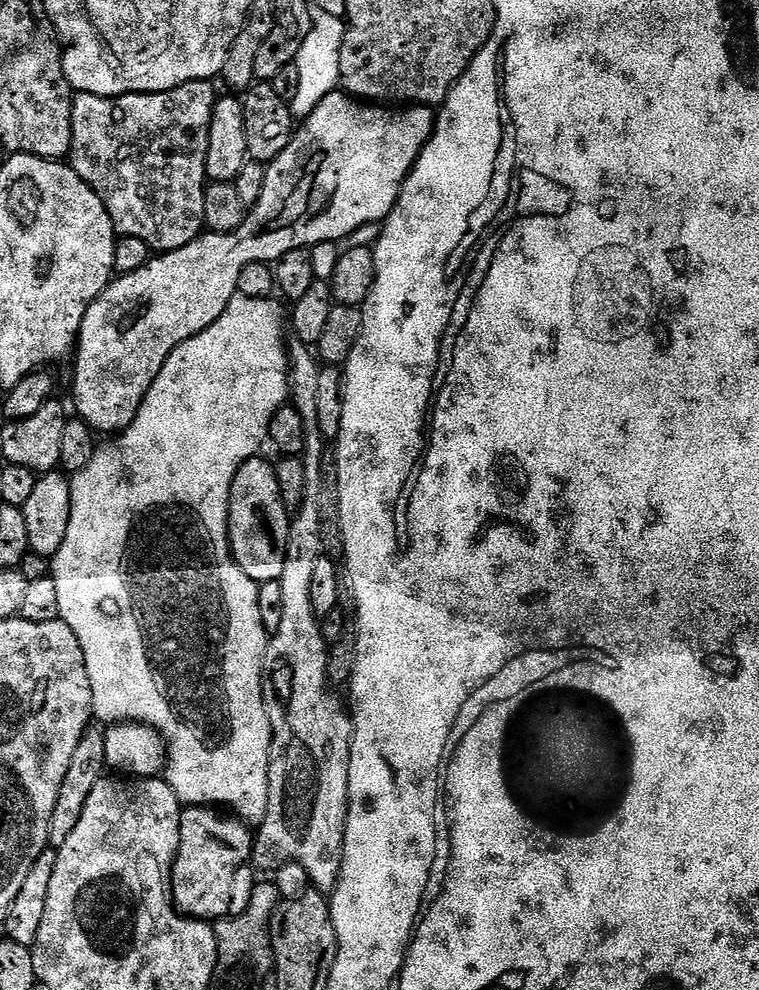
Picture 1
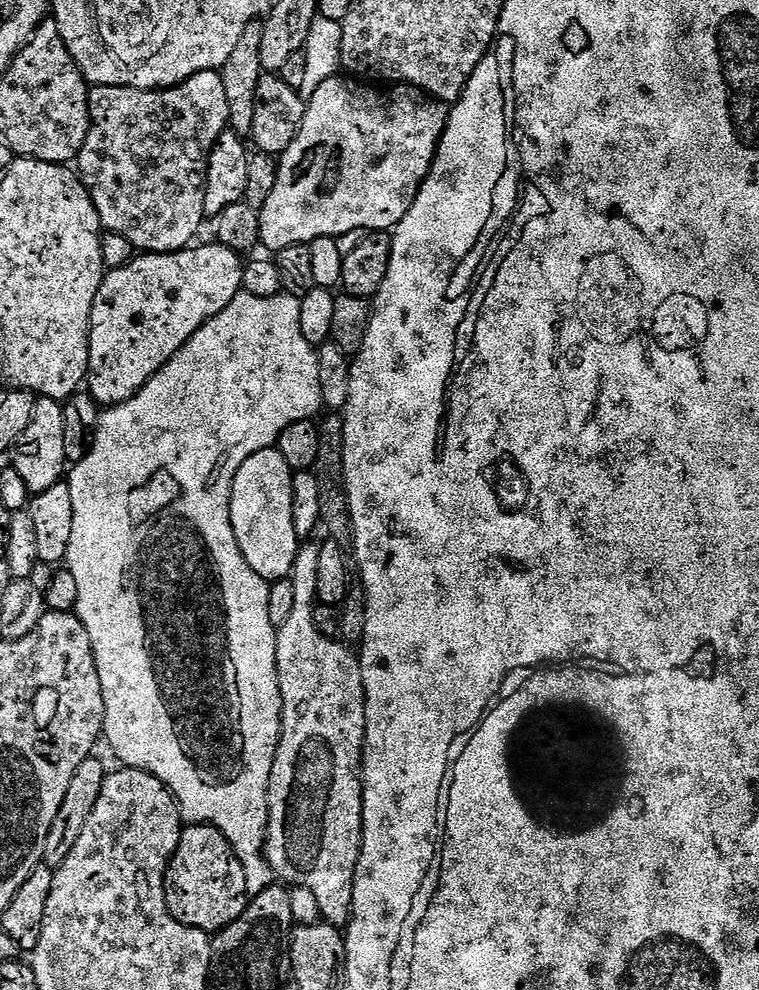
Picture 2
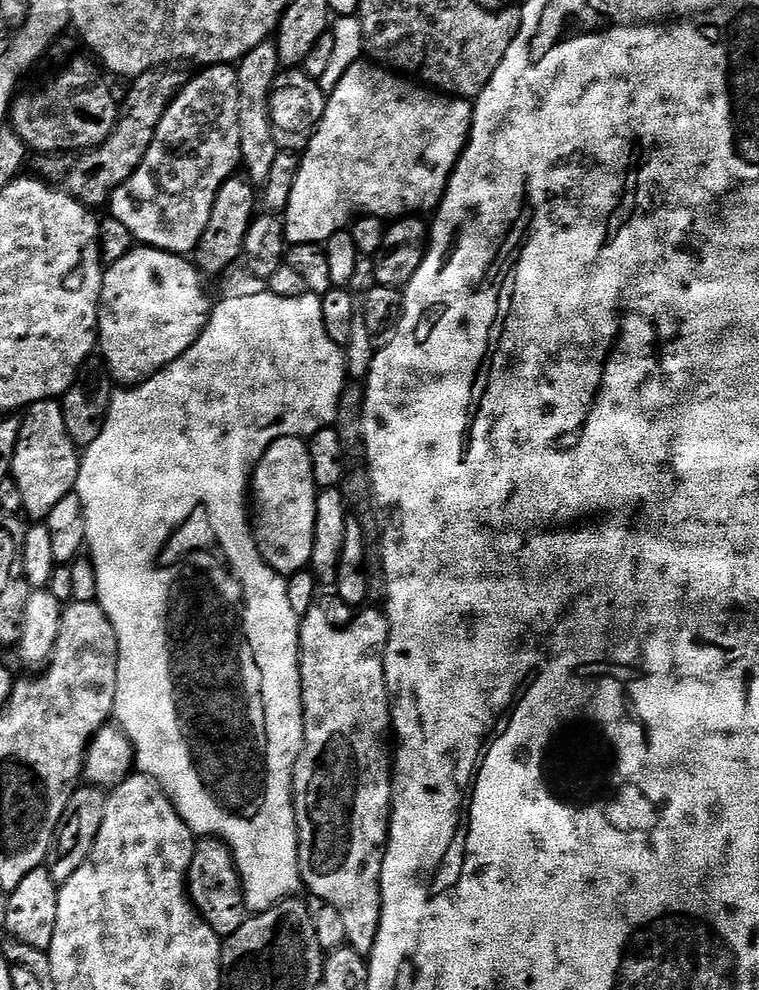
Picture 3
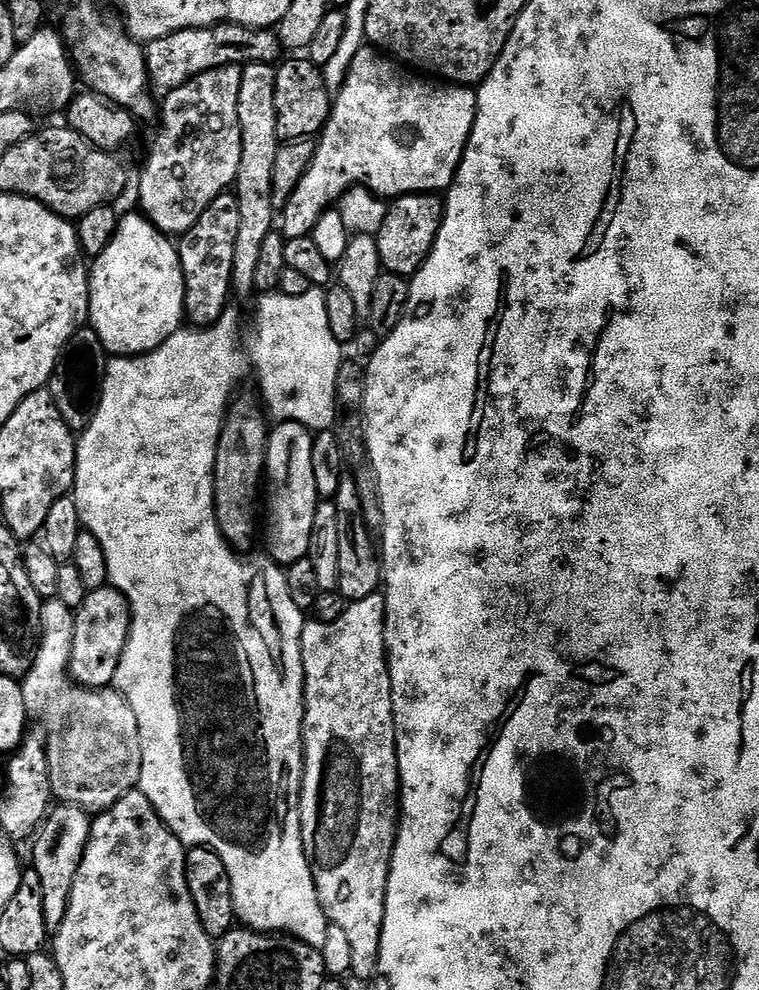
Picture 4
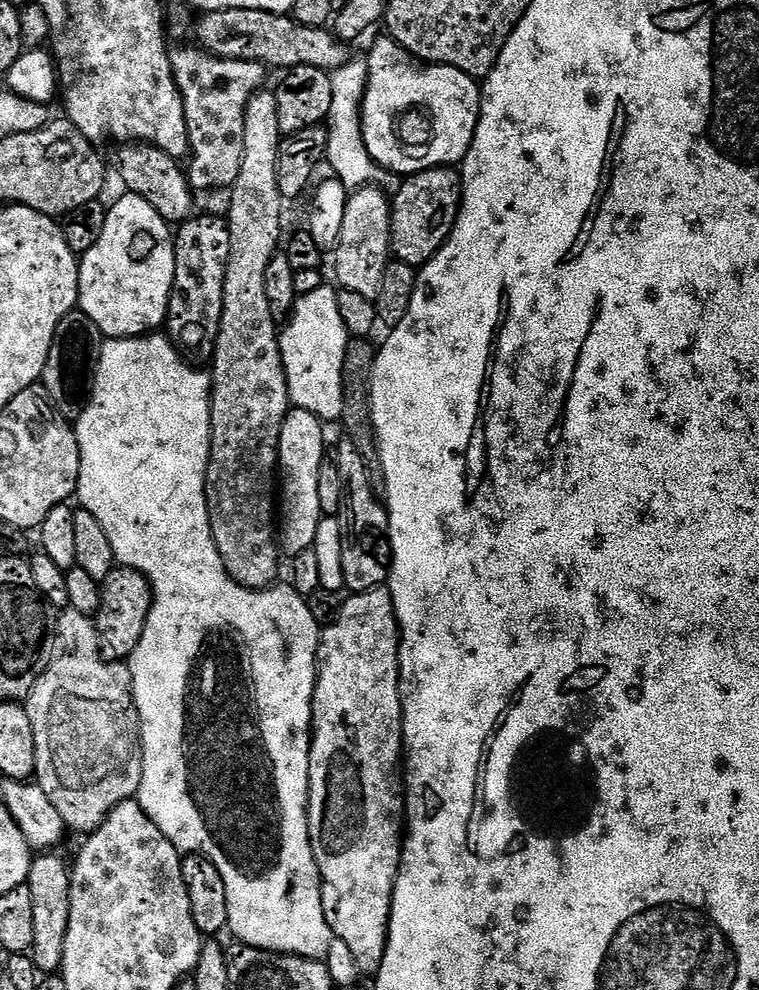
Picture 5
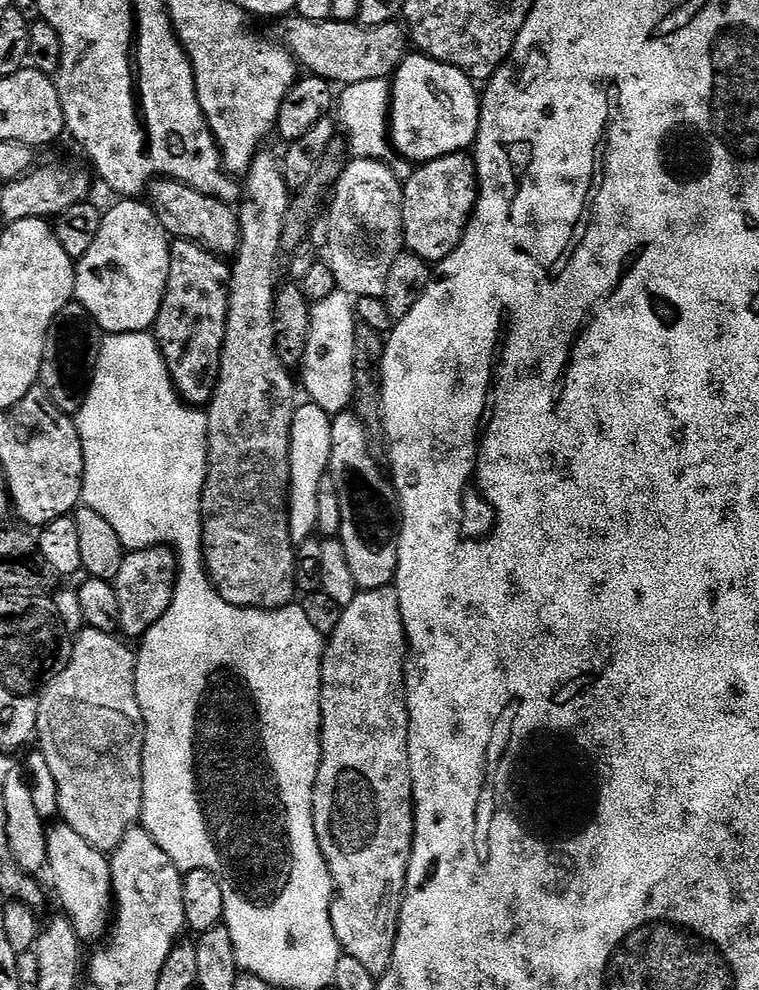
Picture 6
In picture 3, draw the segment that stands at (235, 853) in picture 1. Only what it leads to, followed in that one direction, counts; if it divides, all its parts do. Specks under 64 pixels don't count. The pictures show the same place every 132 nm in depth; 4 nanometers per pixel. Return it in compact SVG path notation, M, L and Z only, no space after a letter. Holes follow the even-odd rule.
M200 838L195 841L192 861L188 863L186 891L200 917L216 931L217 936L229 936L239 926L242 919L240 874L236 871L236 862L223 840Z

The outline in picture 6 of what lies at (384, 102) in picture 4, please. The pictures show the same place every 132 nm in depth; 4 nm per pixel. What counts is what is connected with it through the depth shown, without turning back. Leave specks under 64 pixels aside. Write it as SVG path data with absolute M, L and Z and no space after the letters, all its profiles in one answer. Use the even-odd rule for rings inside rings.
M409 54L396 67L390 83L390 144L406 159L413 160L413 165L427 164L455 152L468 152L475 145L482 96L477 81L462 70L423 54Z

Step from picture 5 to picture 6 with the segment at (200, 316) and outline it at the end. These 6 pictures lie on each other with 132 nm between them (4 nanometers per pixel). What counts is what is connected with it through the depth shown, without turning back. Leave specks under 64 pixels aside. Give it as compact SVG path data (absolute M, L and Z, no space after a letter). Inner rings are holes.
M189 240L171 241L170 274L154 325L154 335L176 392L185 404L206 406L212 401L226 334L231 277L229 265L201 244Z

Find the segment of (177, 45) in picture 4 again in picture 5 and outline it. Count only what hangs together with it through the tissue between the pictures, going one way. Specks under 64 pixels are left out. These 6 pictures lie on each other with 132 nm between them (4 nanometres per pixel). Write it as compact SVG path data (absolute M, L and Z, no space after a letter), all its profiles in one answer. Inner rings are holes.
M224 10L203 13L196 26L196 41L209 55L223 60L261 63L265 69L312 66L329 74L350 59L349 50L327 27L302 26L291 15L252 10Z

